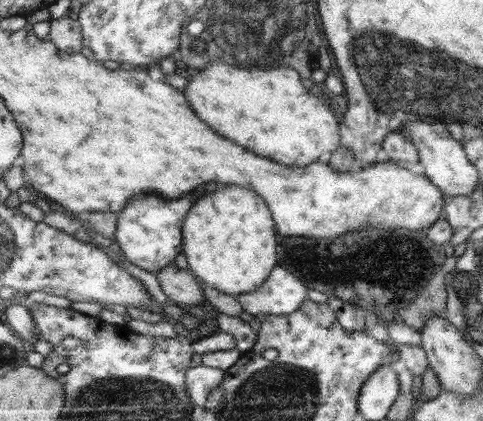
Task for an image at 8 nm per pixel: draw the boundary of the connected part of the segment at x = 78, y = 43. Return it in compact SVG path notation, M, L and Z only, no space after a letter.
M66 16L53 19L50 22L50 31L47 38L60 50L69 53L79 53L85 47L81 22L78 19L70 19Z

